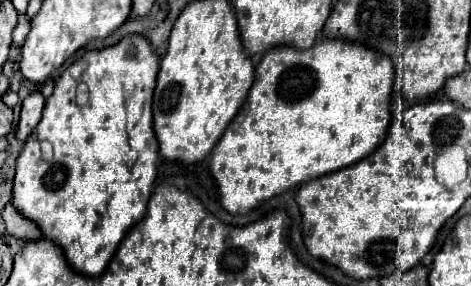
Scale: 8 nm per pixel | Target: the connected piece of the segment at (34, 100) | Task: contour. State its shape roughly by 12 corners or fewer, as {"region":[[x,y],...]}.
{"region":[[30,93],[20,111],[16,139],[24,141],[42,119],[44,97]]}

